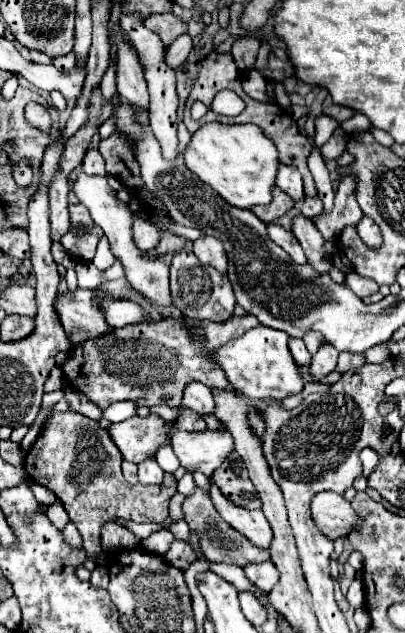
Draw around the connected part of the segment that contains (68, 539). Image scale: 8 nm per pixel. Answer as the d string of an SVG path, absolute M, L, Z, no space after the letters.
M68 522L68 524L64 526L62 536L64 536L64 542L70 544L72 548L82 548L82 536L80 536L78 528L76 528L72 522Z

